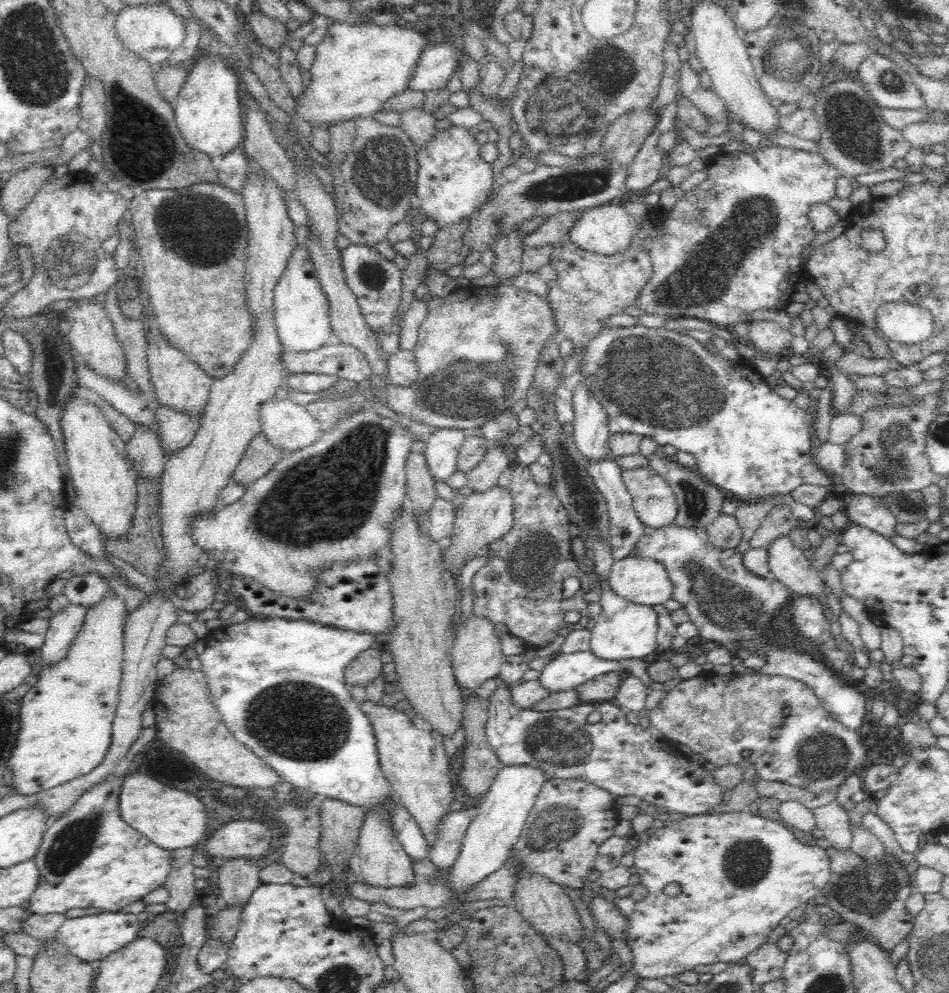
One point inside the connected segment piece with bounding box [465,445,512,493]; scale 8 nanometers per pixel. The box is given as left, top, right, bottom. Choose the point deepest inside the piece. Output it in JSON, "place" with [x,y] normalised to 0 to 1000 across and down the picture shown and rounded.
{"place":[511,479]}

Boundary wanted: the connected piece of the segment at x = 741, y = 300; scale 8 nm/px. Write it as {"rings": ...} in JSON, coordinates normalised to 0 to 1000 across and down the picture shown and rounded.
{"rings":[[[804,144],[791,150],[788,154],[760,154],[743,162],[744,180],[727,193],[723,193],[720,198],[714,200],[713,205],[708,211],[703,213],[701,236],[680,243],[680,254],[684,257],[688,276],[677,290],[677,293],[672,295],[668,308],[675,310],[678,316],[693,316],[693,318],[700,318],[701,322],[703,320],[709,321],[727,318],[727,320],[738,320],[738,322],[745,322],[762,331],[771,332],[774,326],[786,324],[786,320],[796,312],[809,310],[826,312],[834,304],[840,286],[847,280],[844,268],[844,255],[856,246],[861,237],[860,233],[856,231],[852,222],[852,209],[860,205],[872,204],[880,198],[881,180],[885,175],[881,168],[872,165],[870,160],[862,153],[849,153],[841,149],[824,149],[810,144]]]}

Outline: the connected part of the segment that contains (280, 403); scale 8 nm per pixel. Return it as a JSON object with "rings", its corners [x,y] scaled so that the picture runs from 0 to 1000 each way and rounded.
{"rings":[[[295,399],[274,410],[274,436],[299,457],[330,448],[340,435],[336,426],[320,408]]]}

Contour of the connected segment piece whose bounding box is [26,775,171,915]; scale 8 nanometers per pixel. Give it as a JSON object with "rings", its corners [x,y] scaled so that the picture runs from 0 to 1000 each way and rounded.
{"rings":[[[116,781],[112,788],[101,790],[80,806],[80,810],[64,824],[53,828],[46,846],[35,867],[41,876],[39,893],[30,905],[28,918],[36,920],[65,920],[76,914],[103,914],[122,918],[136,910],[150,907],[154,900],[172,892],[180,876],[179,857],[158,849],[150,840],[129,827],[125,802],[130,781]]]}

